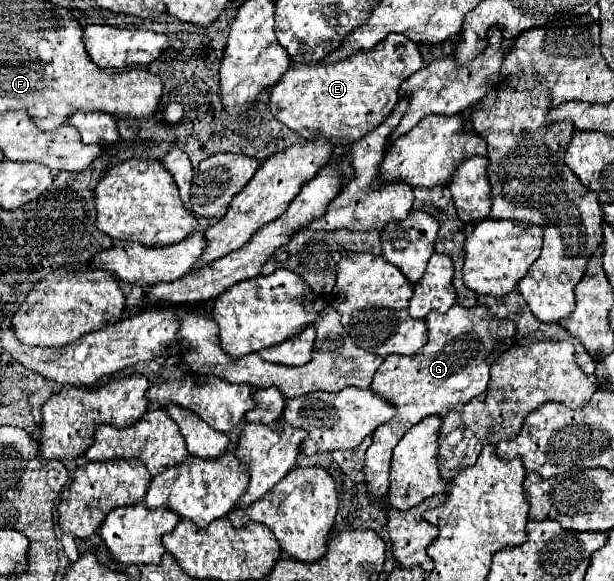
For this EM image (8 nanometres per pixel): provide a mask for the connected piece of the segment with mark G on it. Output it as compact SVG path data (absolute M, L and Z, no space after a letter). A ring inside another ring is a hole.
M455 303L447 313L431 311L427 317L429 341L415 355L387 355L377 369L371 389L397 407L395 417L377 427L373 433L373 445L365 455L365 481L369 497L385 497L389 489L389 471L393 449L399 439L417 425L421 419L439 415L443 417L451 409L461 409L473 397L481 395L489 383L489 369L493 361L515 341L515 323L495 317L489 307L463 307Z

